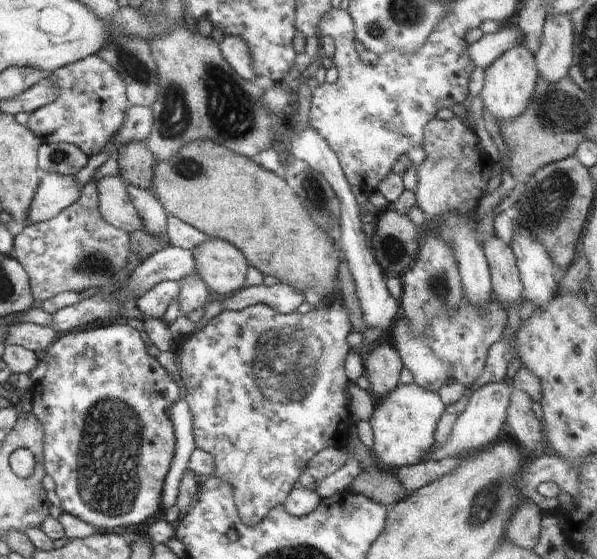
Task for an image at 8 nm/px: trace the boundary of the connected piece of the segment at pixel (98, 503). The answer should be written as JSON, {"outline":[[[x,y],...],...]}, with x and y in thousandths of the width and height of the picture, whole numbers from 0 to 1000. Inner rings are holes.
{"outline":[[[186,576],[178,585],[168,581],[159,589],[146,587],[126,590],[122,596],[112,594],[97,599],[85,621],[79,624],[75,673],[47,691],[52,703],[52,735],[74,767],[72,828],[75,846],[94,864],[92,877],[102,894],[102,907],[114,919],[131,925],[168,952],[209,946],[209,943],[246,936],[266,914],[276,852],[286,835],[296,792],[290,755],[283,742],[283,728],[302,723],[307,703],[300,698],[290,673],[258,640],[255,628],[253,621],[241,612],[233,592],[216,580]]]}

